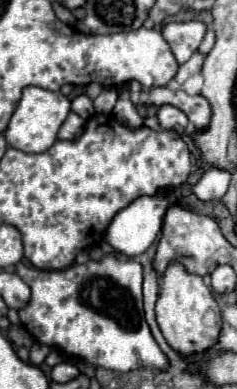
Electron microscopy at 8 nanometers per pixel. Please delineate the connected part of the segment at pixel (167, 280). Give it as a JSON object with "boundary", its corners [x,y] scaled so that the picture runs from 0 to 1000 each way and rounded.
{"boundary":[[[722,676],[679,717],[671,774],[662,774],[654,805],[662,805],[662,830],[696,877],[772,923],[814,907],[857,907],[924,877],[932,799],[924,799],[916,774],[899,769],[857,712],[789,702],[781,686],[755,676]]]}

